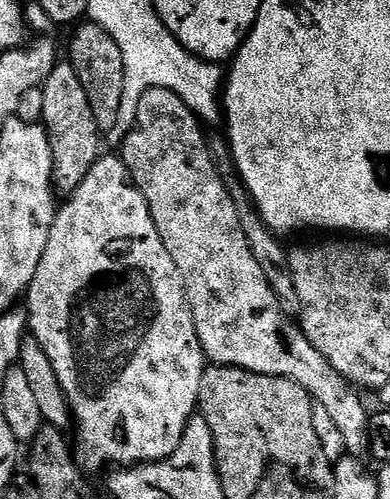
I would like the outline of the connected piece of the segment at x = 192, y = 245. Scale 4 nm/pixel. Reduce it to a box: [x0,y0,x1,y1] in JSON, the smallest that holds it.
[122,89,370,458]

